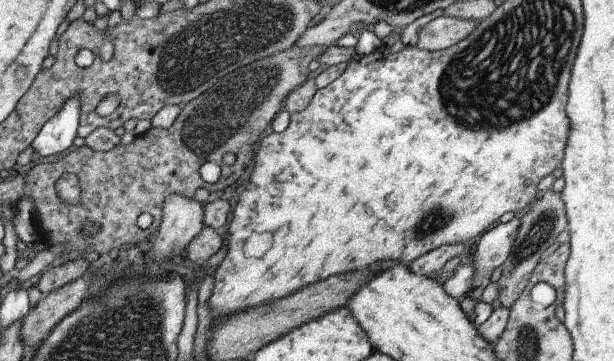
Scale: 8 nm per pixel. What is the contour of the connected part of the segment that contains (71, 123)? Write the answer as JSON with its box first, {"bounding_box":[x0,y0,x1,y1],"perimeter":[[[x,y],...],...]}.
{"bounding_box":[30,99,79,156],"perimeter":[[[77,99],[65,100],[57,116],[49,118],[33,138],[30,147],[41,156],[59,154],[73,144],[77,133],[79,106]]]}

